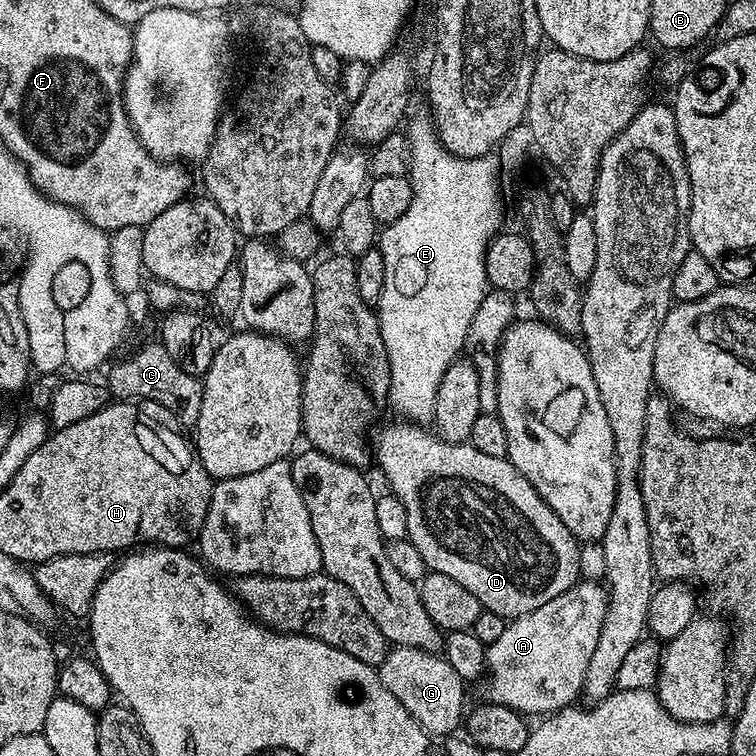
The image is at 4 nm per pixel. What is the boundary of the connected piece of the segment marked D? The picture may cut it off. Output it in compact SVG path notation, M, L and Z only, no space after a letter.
M415 422L399 423L386 425L376 440L374 436L374 460L380 463L392 487L391 495L397 496L406 508L408 539L418 546L418 554L422 554L431 571L454 578L478 598L483 611L505 618L530 614L530 610L546 606L550 598L558 598L558 594L577 583L580 544L507 458L490 458L490 454L481 454L467 442L451 444Z

